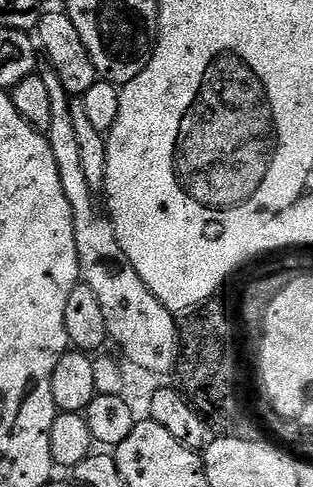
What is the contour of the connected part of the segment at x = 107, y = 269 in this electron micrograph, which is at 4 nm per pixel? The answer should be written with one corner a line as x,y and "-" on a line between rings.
47,69
42,72
42,77
49,88
49,114
53,116
45,134
57,160
57,173
61,176
61,189
65,189
65,201
69,201
69,209
73,209
73,233
77,237
77,261
82,286
93,289
97,302
105,312
108,340
123,350
122,358
133,365
141,365
150,373
166,376
166,371
176,370
179,361
179,325
176,316
165,309
165,305
161,305
153,293
149,293
145,281
141,281
137,269
133,269
129,257
125,257
121,245
117,245
117,233
110,218
101,214
100,204
99,207
95,204
96,192
85,177
77,132
73,130
72,96
67,94
65,85
61,85
57,73

